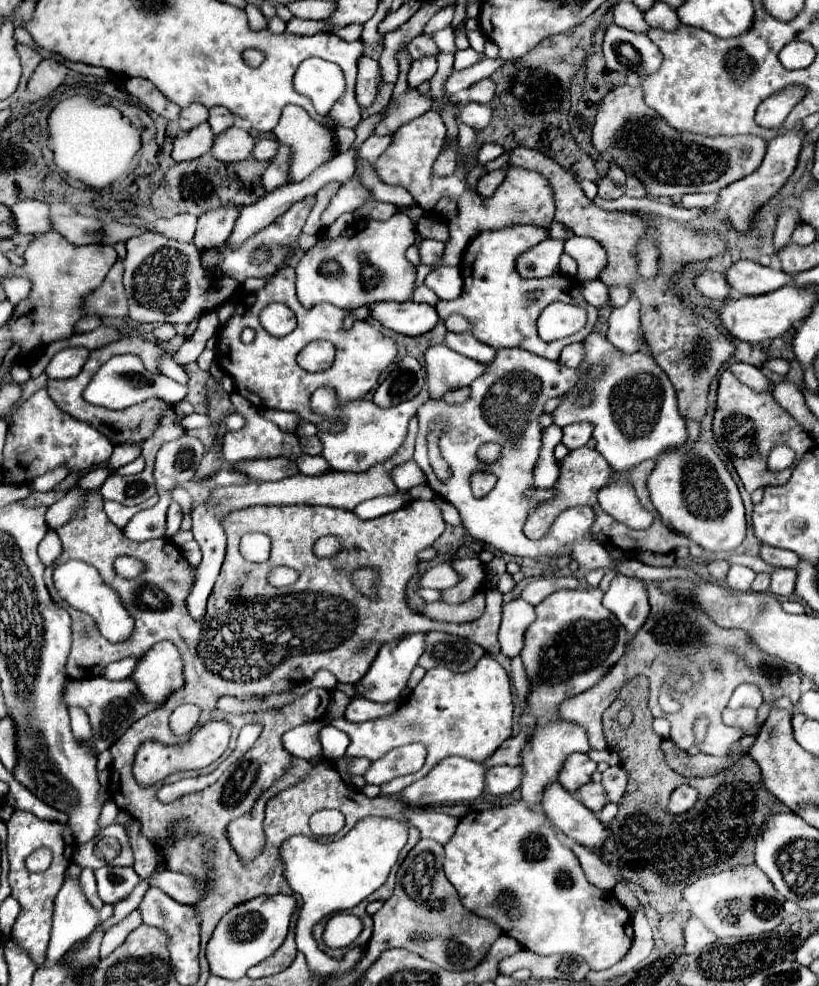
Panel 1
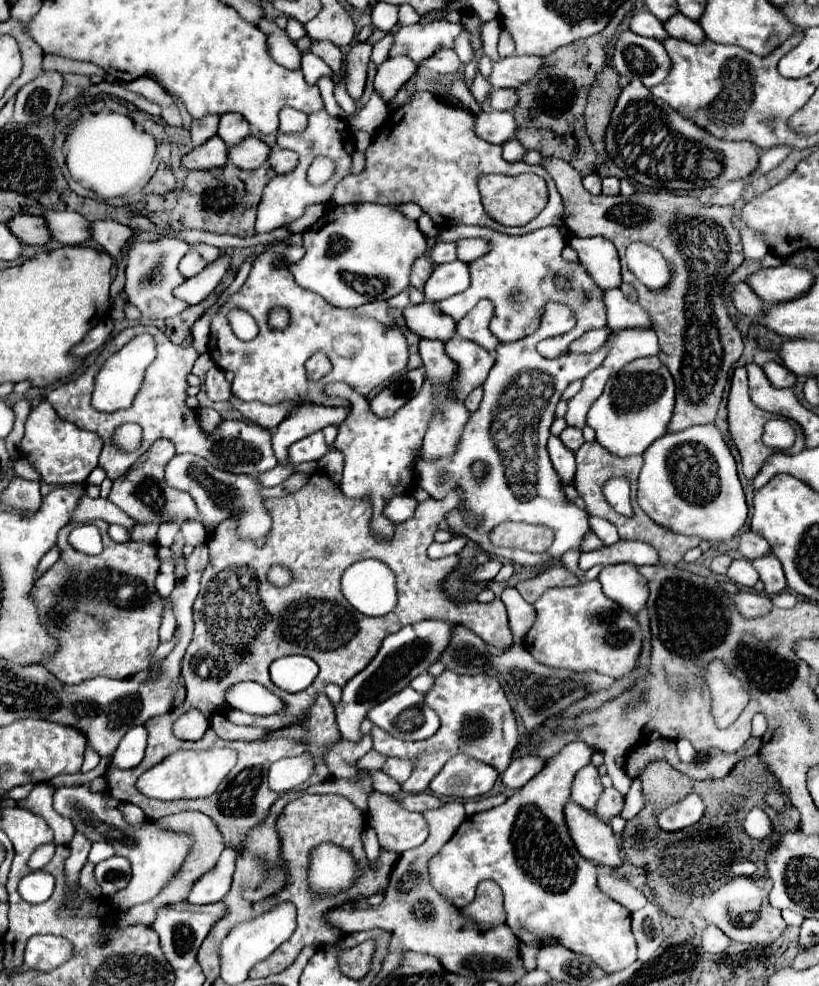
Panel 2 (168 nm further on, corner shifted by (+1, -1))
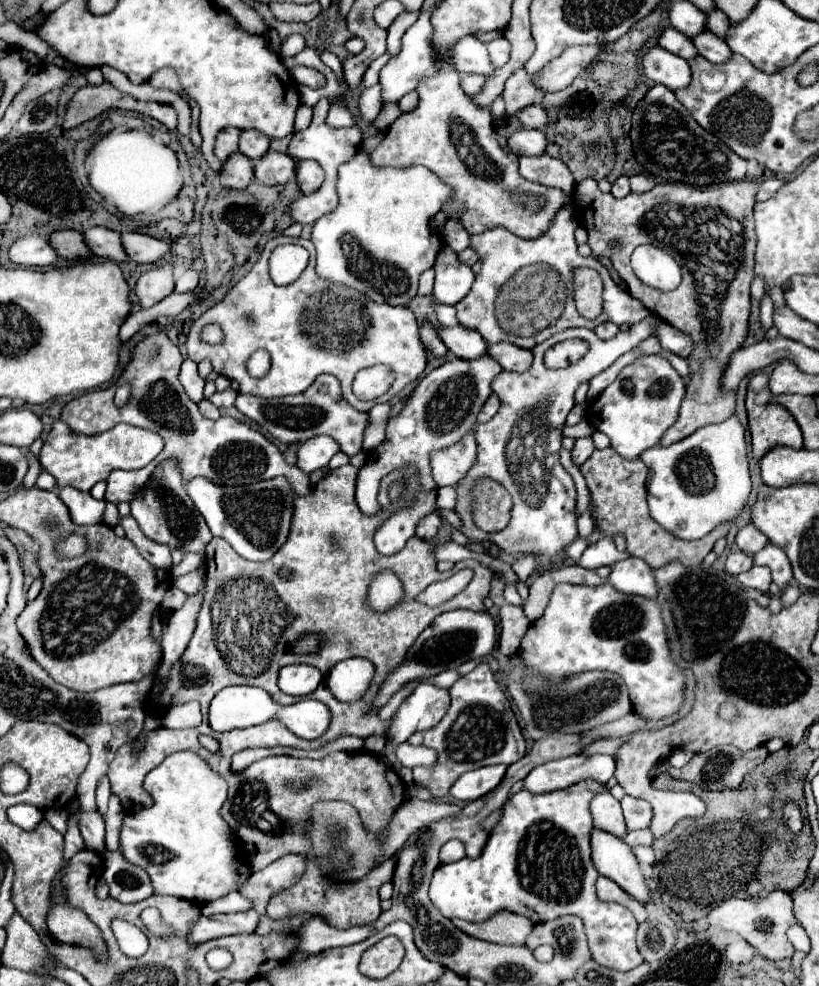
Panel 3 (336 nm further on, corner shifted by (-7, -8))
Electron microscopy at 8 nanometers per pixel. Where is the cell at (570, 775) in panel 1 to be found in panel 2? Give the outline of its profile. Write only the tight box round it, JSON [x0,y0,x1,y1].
[572,763,604,811]

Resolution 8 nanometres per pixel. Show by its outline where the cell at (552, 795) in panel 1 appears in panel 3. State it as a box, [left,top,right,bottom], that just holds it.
[590,828,650,900]

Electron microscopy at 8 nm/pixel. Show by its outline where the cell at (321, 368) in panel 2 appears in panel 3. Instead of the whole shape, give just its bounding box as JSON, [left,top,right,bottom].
[234,374,370,456]

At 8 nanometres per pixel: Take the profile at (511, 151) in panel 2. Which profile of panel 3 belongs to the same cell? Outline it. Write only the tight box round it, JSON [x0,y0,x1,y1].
[520,154,576,194]

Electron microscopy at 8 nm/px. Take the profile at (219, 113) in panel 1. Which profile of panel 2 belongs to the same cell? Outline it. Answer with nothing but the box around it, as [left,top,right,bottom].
[218,113,250,147]

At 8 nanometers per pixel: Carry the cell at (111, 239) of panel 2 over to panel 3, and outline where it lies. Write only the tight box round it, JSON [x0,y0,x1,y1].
[122,232,170,264]

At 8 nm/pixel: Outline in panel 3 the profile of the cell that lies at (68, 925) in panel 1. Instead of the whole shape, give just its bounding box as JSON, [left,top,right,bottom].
[80,812,106,852]

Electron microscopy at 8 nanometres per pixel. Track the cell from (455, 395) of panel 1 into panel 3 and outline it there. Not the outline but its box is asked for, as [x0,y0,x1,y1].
[478,394,500,424]

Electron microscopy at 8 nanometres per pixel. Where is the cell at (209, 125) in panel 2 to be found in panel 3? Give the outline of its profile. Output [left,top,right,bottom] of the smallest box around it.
[214,128,240,160]

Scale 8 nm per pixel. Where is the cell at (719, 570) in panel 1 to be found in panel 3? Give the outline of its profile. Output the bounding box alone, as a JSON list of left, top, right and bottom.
[726,552,752,576]

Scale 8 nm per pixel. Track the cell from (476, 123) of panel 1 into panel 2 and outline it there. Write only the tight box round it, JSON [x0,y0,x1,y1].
[476,111,518,145]

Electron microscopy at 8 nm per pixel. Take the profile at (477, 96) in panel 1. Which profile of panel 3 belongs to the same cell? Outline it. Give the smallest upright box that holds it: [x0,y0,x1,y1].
[518,106,546,128]

